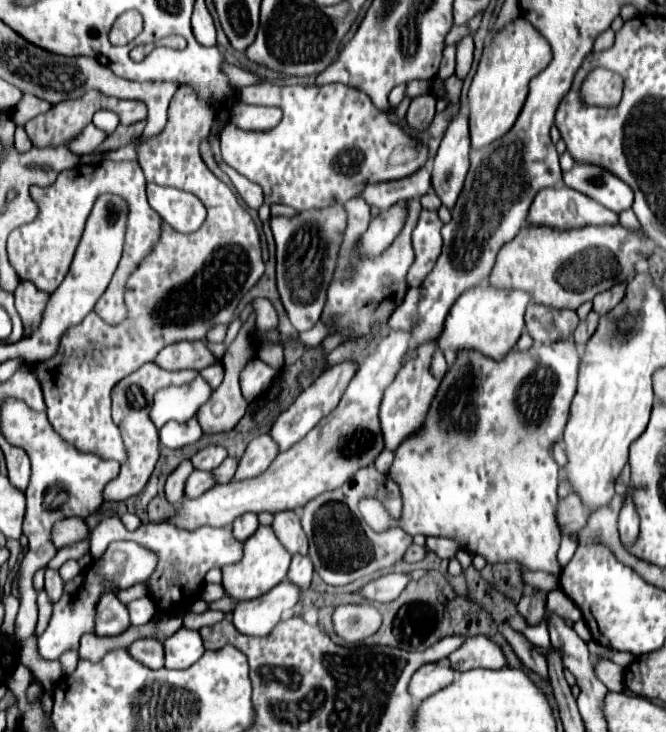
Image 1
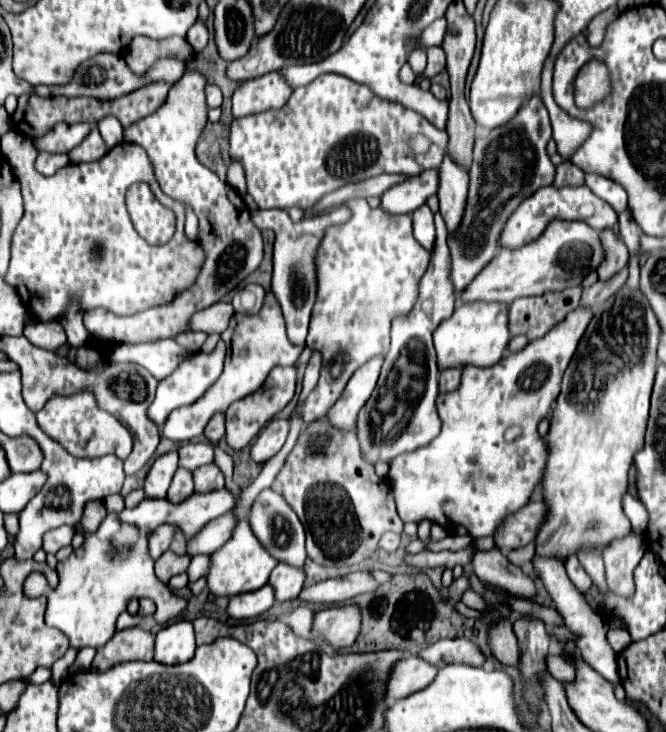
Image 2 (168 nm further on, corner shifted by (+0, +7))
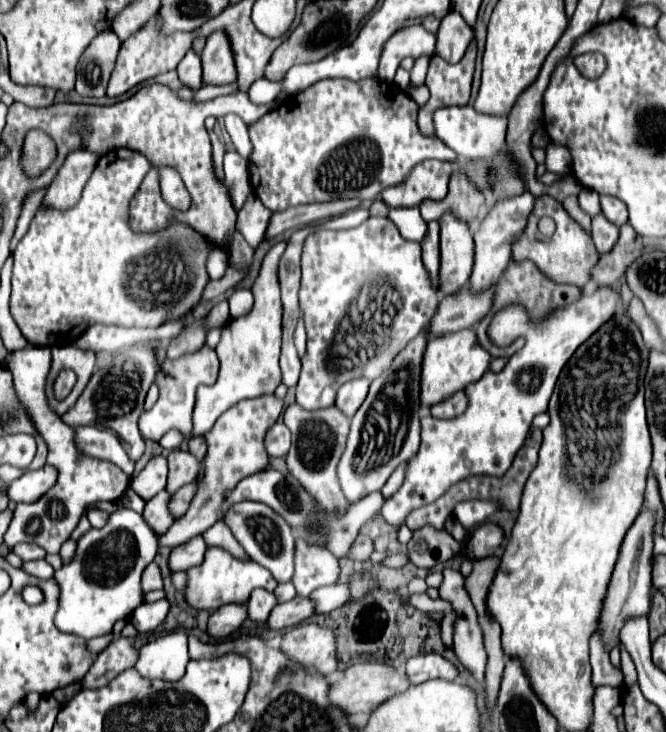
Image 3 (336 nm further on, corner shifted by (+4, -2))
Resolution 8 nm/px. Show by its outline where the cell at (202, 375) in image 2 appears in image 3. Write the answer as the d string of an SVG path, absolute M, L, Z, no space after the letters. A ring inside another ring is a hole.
M202 346L198 352L194 354L186 354L180 356L176 360L164 360L162 362L162 370L160 370L160 378L158 378L158 386L160 386L160 398L158 402L152 406L152 410L144 412L140 416L140 432L146 440L160 440L170 428L178 428L184 434L190 434L192 430L192 410L194 410L194 396L196 396L196 388L200 384L214 384L216 376L218 376L220 363L216 358L216 352L208 346Z

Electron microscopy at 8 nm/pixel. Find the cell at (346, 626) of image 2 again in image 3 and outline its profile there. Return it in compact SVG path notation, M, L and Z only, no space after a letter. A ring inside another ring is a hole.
M298 624L286 630L280 648L302 666L314 666L324 676L330 676L338 666L336 634L318 624Z

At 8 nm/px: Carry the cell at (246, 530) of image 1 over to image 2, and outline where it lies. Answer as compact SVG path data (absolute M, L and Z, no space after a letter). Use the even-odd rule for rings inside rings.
M228 511L222 517L212 519L192 539L188 539L186 553L188 555L198 555L198 553L212 555L216 549L220 549L228 541L228 535L232 535L232 527L236 527L236 519L232 511Z

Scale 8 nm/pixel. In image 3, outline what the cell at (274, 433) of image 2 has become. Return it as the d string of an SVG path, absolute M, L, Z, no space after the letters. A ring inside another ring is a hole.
M276 422L264 438L264 446L270 458L278 458L278 456L286 456L290 450L290 430L286 428L284 422Z

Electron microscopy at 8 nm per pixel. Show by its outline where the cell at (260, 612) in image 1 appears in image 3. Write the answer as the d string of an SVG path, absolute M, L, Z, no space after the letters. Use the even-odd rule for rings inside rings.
M226 604L212 612L208 620L208 632L216 638L226 638L248 620L246 604Z

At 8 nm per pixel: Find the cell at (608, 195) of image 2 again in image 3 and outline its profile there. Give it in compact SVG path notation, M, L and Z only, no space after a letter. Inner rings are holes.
M600 196L600 206L602 206L602 214L616 226L622 226L628 222L628 210L624 206L622 200L614 198L614 196Z

